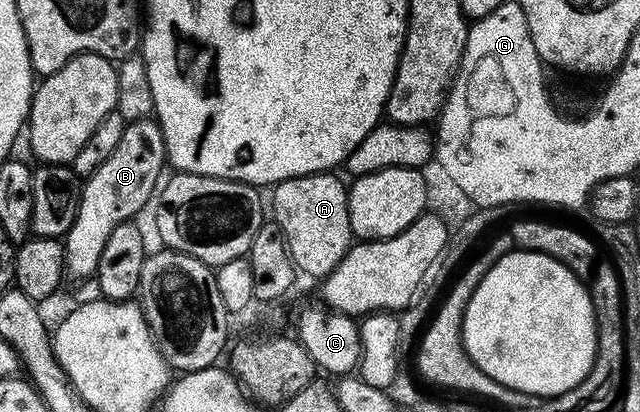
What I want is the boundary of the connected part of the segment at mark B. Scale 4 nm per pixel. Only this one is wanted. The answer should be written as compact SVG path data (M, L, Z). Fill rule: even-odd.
M156 118L126 122L115 153L80 184L75 221L63 236L65 270L70 276L85 279L96 272L103 245L107 245L107 237L111 237L115 225L130 222L136 211L144 209L145 202L154 198L166 171L165 138Z

